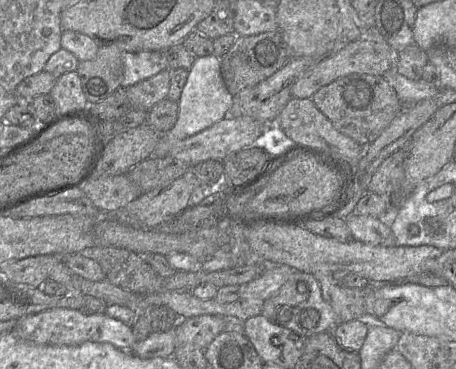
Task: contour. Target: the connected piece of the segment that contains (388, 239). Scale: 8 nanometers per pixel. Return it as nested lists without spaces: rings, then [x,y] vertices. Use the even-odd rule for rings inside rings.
[[[349,214],[345,217],[352,238],[369,245],[398,246],[390,227],[379,218]]]

